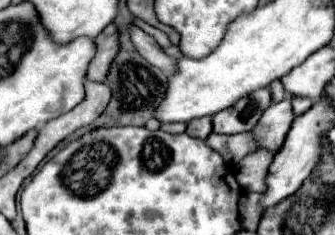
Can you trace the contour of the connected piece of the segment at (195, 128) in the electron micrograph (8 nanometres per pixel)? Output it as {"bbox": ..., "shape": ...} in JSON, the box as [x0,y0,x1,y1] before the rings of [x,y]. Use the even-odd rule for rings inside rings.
{"bbox":[186,116,212,138],"shape":[[[206,116],[206,118],[190,120],[186,134],[194,136],[194,138],[208,138],[210,130],[212,130],[212,116]]]}

